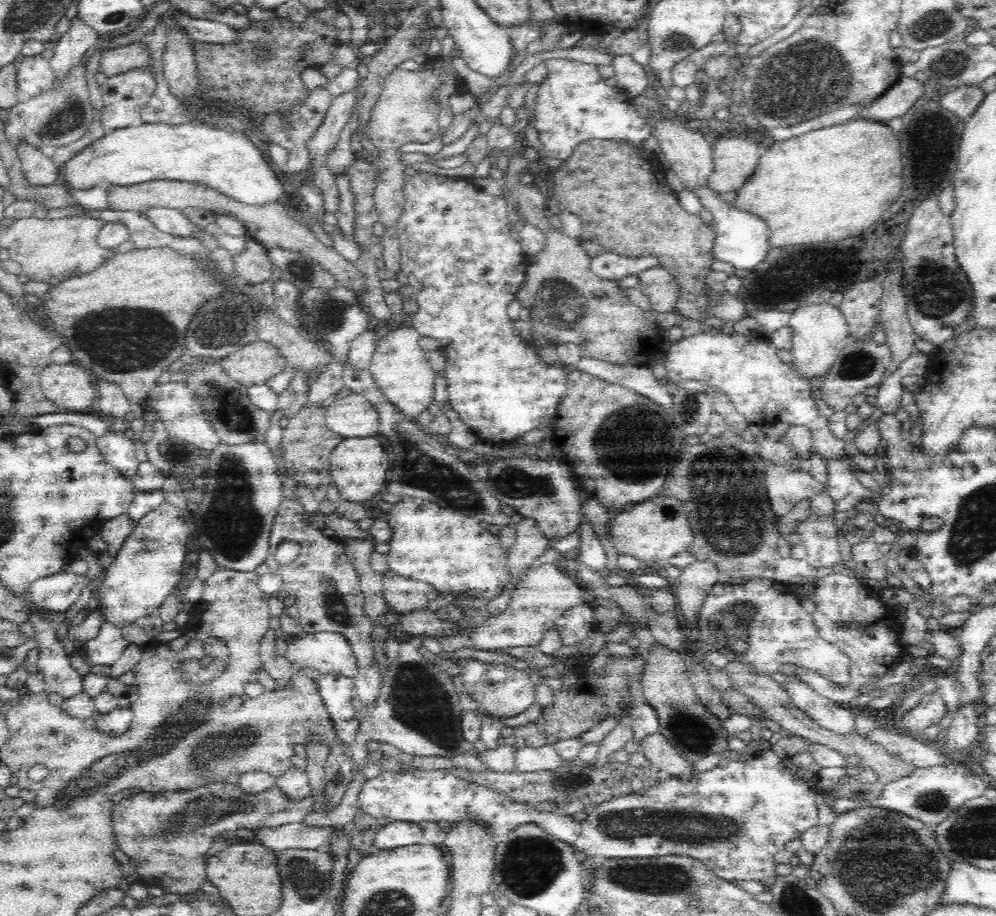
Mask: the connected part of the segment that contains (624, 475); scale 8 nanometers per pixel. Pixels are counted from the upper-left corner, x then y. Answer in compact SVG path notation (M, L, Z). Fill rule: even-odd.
M568 368L566 388L554 417L554 424L552 424L552 444L555 450L559 452L559 456L563 458L563 462L569 467L573 473L573 478L578 486L578 489L583 490L589 498L596 498L604 508L607 508L609 518L613 519L614 514L618 514L623 510L629 509L635 504L644 502L659 494L660 489L666 482L668 473L671 471L672 465L678 460L680 454L685 448L682 443L682 436L680 436L680 429L676 429L676 425L672 424L672 414L668 410L654 404L651 400L640 396L627 388L622 388L618 384L608 384L589 374L584 374L576 369Z

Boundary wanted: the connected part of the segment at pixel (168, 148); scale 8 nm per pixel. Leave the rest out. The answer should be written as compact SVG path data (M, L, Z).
M141 124L136 128L120 128L112 130L88 145L61 169L58 168L58 184L64 179L70 185L78 188L90 188L107 182L114 185L130 186L154 180L174 180L176 182L190 182L204 185L224 196L250 206L264 206L264 204L287 203L287 193L278 174L264 157L264 153L247 137L247 134L230 132L220 128L212 128L206 124L176 125Z

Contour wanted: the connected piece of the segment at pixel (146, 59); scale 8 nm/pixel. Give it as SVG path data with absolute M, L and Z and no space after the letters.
M146 40L138 41L106 49L99 58L97 70L107 78L112 78L115 74L134 67L150 67L151 69L150 50L146 43Z

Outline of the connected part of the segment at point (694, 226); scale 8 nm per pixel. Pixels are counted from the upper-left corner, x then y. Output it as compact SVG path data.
M592 139L575 146L572 154L566 160L563 160L563 163L549 175L550 190L548 193L550 196L554 197L556 206L560 211L565 210L572 212L580 217L582 221L582 232L578 239L581 247L587 252L590 259L596 258L596 256L602 254L602 252L612 252L612 254L618 254L630 259L654 258L660 263L660 267L670 273L681 287L682 294L679 296L677 304L675 305L674 313L679 318L705 321L706 319L714 317L714 315L709 312L711 299L709 296L709 287L707 286L707 277L713 272L713 265L716 260L713 256L713 242L715 237L713 224L711 227L708 227L702 223L702 219L700 219L699 215L688 214L681 209L677 199L677 193L671 190L668 184L666 184L666 172L666 169L663 169L662 165L660 165L657 155L645 150L641 146L632 146L631 144L620 141Z

